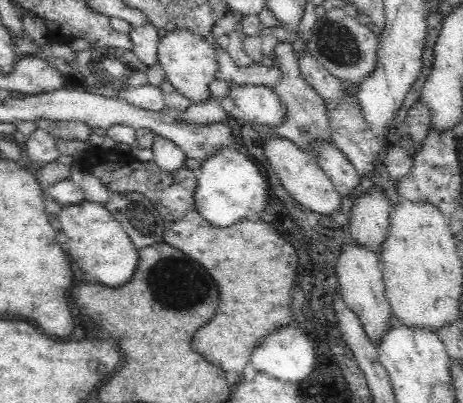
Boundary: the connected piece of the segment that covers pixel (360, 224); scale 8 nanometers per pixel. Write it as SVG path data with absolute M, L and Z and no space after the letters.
M372 185L356 196L349 210L350 235L360 246L375 253L382 248L382 240L388 236L389 198L380 185Z

